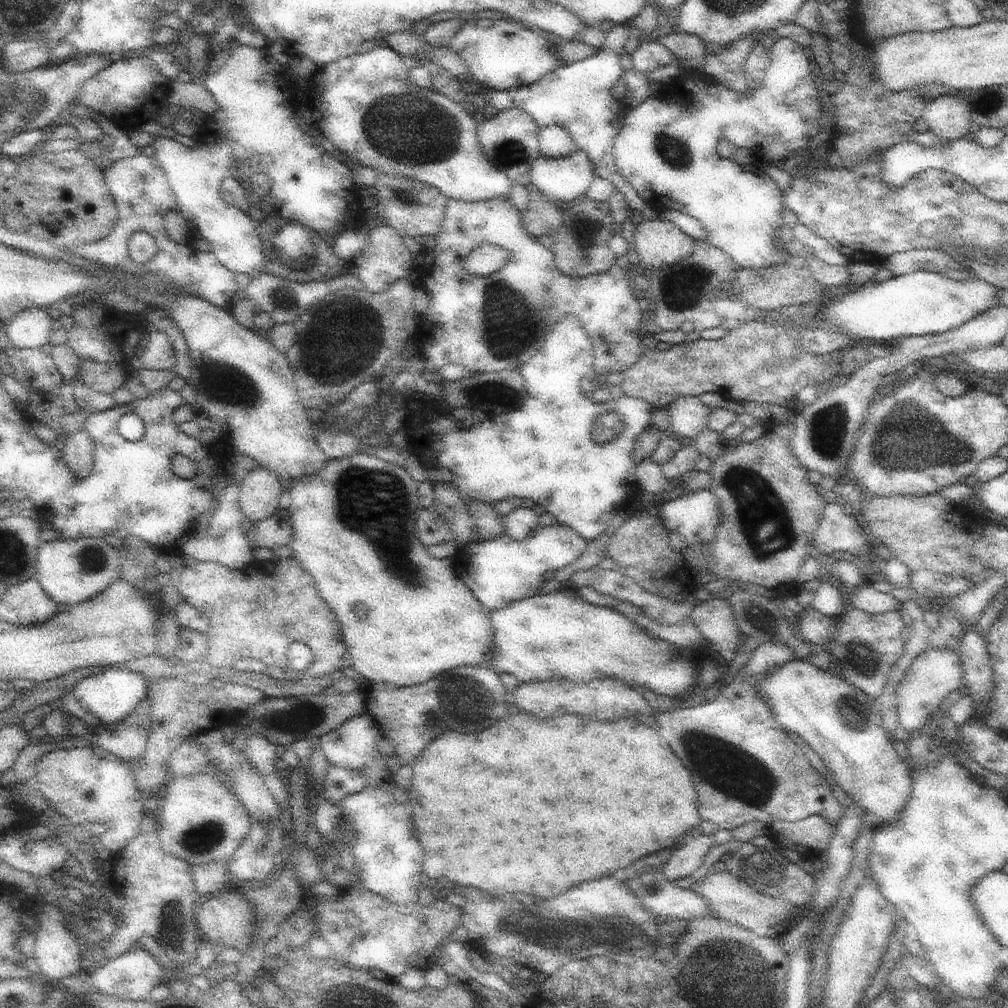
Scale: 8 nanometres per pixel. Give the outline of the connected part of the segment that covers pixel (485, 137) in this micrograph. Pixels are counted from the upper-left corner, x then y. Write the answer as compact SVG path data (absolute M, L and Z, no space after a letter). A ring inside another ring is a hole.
M520 108L498 111L491 120L480 120L477 128L477 142L480 142L484 156L492 162L514 184L527 188L531 183L530 166L541 156L539 134L541 129L534 120Z

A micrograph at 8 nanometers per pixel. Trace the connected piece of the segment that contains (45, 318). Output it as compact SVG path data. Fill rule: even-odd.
M26 308L10 322L7 328L7 338L16 348L40 348L50 343L56 327L56 322L46 309Z

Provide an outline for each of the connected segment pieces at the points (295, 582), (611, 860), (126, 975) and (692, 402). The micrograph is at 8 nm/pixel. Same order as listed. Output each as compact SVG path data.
M184 555L184 558L186 566L182 570L177 590L185 603L194 606L208 618L210 628L206 633L208 636L206 658L214 668L232 668L234 662L254 658L264 665L284 669L290 665L288 650L294 642L304 642L313 651L314 663L308 668L307 677L329 676L353 666L353 658L342 638L336 614L332 612L332 608L328 608L328 604L316 590L312 576L302 568L302 564L296 558L290 556L286 559L264 562L255 559L244 570L230 570L216 562L200 562L192 556Z
M520 712L500 720L496 726L484 732L478 732L478 736L476 734L464 736L446 730L440 738L434 738L434 742L428 748L424 748L422 756L414 762L413 766L414 782L410 790L410 806L414 810L412 814L414 814L416 830L420 834L420 842L426 850L424 872L434 880L444 876L456 884L476 886L496 896L504 896L508 892L526 892L526 894L536 894L540 898L552 898L556 894L568 892L570 888L576 888L576 884L580 886L582 882L610 876L620 868L624 870L626 866L634 864L640 858L646 858L648 854L654 854L665 848L672 849L680 836L692 833L692 830L700 826L703 820L698 812L698 796L690 772L676 758L670 744L658 734L656 728L640 724L638 720L632 720L631 717L616 722L596 722L580 716L560 716L560 718L542 720L528 712Z
M139 946L119 958L108 959L99 963L98 966L92 966L90 974L88 974L93 989L97 989L103 994L118 996L118 999L122 998L122 1000L130 1001L149 1000L152 990L161 983L166 984L168 975L169 971L158 964L148 950Z
M680 396L670 408L666 408L666 412L673 431L695 440L704 428L708 428L708 416L712 408L703 404L699 397Z

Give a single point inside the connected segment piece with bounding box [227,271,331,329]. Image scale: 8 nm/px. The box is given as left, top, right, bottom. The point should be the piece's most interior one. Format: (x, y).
(284, 300)

